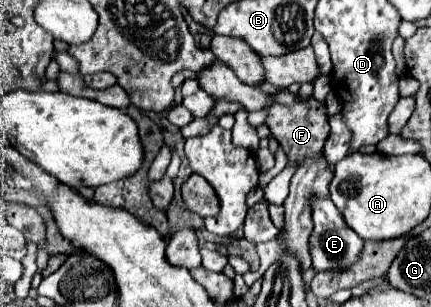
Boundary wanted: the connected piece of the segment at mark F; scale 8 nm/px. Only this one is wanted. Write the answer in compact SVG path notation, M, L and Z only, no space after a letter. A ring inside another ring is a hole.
M280 89L278 93L270 95L270 103L264 107L264 111L268 113L266 127L284 149L288 165L300 167L306 159L318 159L322 155L322 147L330 135L328 111L322 101L318 101L314 95L304 99L300 95L292 95L288 89Z

